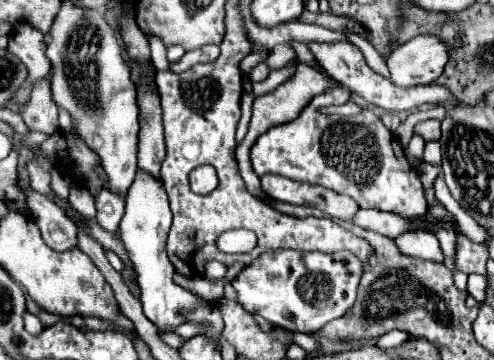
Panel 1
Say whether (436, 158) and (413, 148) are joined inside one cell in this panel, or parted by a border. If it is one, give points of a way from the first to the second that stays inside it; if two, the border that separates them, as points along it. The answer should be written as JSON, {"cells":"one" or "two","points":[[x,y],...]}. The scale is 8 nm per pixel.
{"cells":"two","points":[[422,159],[426,141]]}

